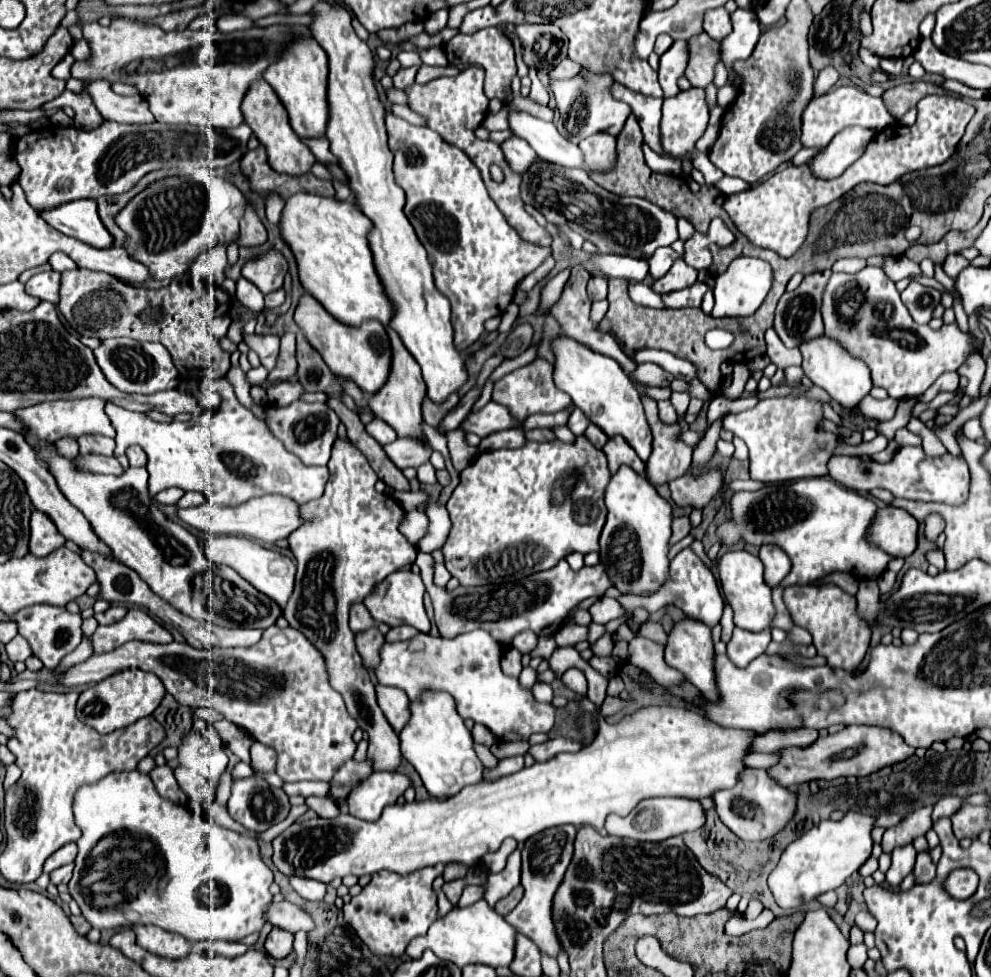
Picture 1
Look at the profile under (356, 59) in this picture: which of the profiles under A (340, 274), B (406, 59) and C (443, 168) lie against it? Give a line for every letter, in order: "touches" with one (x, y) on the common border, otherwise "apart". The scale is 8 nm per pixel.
A: touches (374, 263)
B: apart
C: touches (418, 237)

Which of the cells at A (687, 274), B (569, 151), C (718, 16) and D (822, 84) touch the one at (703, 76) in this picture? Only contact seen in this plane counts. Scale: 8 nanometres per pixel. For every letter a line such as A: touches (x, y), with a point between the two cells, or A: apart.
A: apart
B: apart
C: touches (711, 36)
D: apart

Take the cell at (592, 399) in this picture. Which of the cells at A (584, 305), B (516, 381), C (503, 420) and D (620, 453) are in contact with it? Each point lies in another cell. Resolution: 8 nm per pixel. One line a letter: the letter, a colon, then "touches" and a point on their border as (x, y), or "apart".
A: touches (599, 352)
B: touches (556, 385)
C: apart
D: touches (630, 446)

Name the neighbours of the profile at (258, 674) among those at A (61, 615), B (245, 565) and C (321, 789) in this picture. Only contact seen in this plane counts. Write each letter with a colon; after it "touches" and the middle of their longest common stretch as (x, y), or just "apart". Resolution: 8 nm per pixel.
A: touches (50, 668)
B: apart
C: touches (306, 780)

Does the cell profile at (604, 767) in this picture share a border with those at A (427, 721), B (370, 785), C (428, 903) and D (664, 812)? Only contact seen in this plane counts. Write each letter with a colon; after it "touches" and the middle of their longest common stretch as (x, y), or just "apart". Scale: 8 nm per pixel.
A: touches (457, 792)
B: touches (373, 820)
C: touches (409, 872)
D: touches (643, 800)

